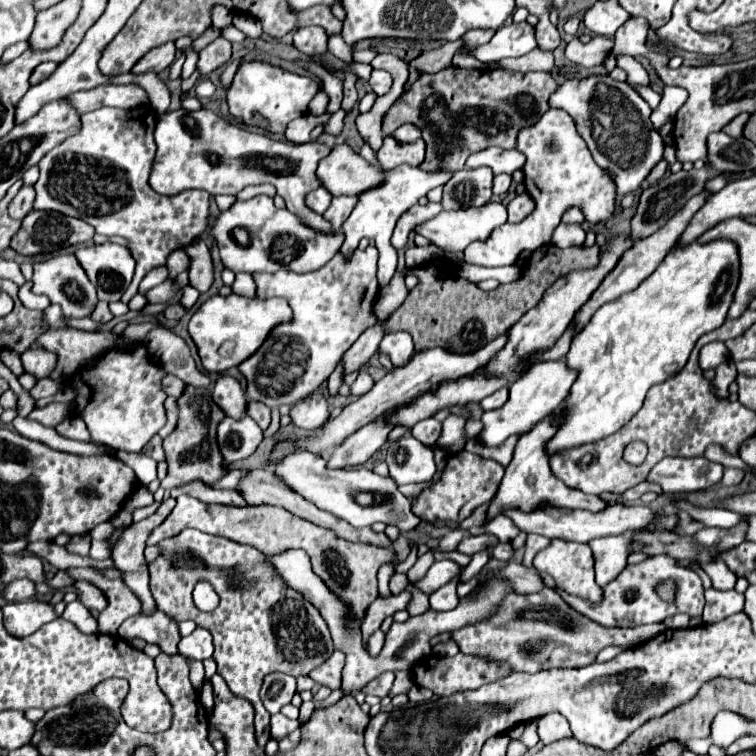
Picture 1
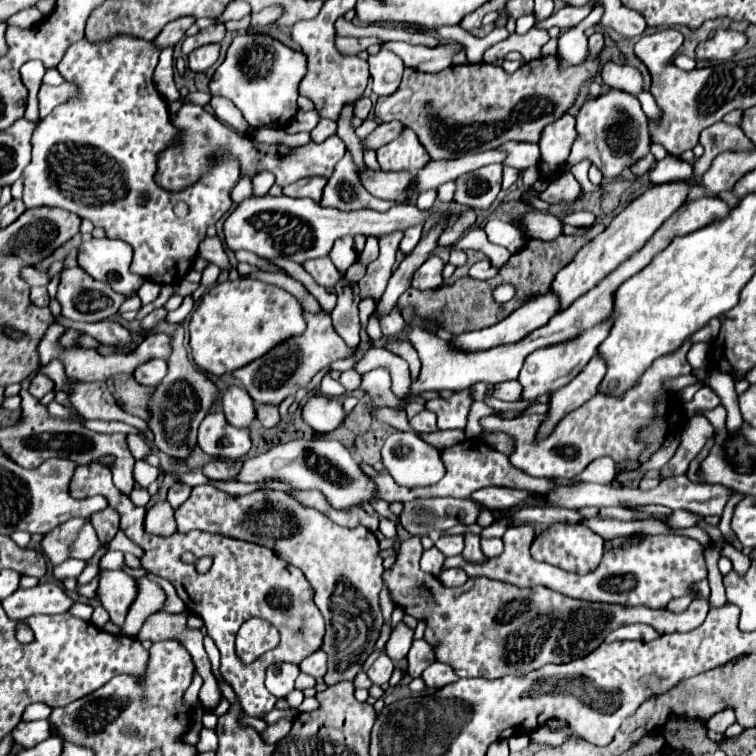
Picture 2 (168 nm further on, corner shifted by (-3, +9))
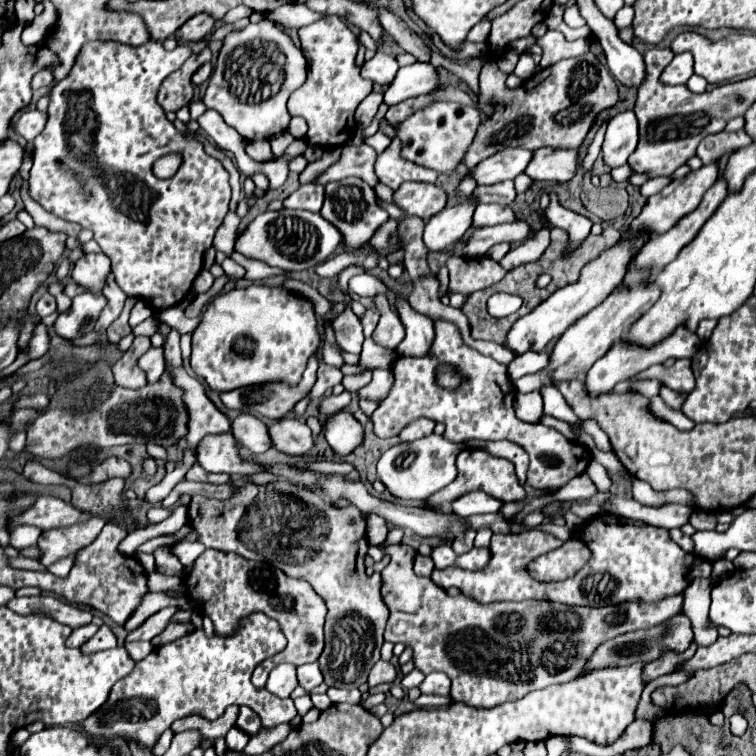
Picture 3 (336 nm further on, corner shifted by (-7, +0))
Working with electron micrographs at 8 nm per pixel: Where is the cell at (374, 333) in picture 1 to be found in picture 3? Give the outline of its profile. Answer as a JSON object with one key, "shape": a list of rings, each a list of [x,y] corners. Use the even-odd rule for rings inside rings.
{"shape":[[[470,196],[466,200],[446,206],[442,212],[432,216],[426,222],[426,230],[424,230],[424,244],[428,248],[428,254],[448,250],[452,244],[456,244],[470,228],[476,206],[478,204],[474,196]]]}

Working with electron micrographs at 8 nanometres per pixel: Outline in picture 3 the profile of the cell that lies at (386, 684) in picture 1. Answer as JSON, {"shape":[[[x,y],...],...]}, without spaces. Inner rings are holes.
{"shape":[[[380,660],[380,662],[372,668],[372,672],[370,672],[370,676],[368,676],[368,684],[370,684],[370,686],[382,684],[382,682],[392,684],[394,680],[396,680],[396,668],[394,668],[390,662],[384,662],[384,660]]]}

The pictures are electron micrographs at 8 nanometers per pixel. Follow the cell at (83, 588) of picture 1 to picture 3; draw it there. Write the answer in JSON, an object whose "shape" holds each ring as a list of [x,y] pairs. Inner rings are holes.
{"shape":[[[148,592],[148,596],[144,596],[144,600],[140,600],[140,608],[136,608],[136,612],[132,612],[132,616],[126,620],[124,628],[126,632],[132,632],[136,626],[140,626],[148,616],[156,614],[158,610],[166,608],[166,606],[180,606],[180,608],[192,608],[190,600],[186,596],[180,598],[170,598],[168,594],[154,594]]]}

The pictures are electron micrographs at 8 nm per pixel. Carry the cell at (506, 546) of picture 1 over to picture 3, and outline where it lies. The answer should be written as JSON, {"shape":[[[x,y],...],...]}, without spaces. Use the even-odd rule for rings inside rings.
{"shape":[[[472,548],[468,554],[456,558],[456,566],[464,570],[480,570],[488,564],[492,552],[490,548]]]}

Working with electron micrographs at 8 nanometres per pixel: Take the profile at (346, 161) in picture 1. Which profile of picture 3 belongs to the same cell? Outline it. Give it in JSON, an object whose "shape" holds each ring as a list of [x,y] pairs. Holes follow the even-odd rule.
{"shape":[[[404,182],[394,192],[394,204],[400,206],[410,216],[428,220],[446,206],[446,192],[436,184],[424,182]]]}

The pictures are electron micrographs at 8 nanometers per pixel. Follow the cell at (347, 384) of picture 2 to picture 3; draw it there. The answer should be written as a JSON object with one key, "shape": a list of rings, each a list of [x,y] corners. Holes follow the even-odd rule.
{"shape":[[[344,390],[344,392],[338,394],[338,396],[328,396],[328,398],[324,398],[322,404],[320,404],[320,410],[322,410],[326,416],[332,416],[332,414],[344,410],[344,408],[350,404],[350,400],[352,400],[352,394],[350,394],[348,390]]]}

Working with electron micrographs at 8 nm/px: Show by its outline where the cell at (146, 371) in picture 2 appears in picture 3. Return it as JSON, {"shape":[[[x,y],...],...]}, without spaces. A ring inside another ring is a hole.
{"shape":[[[136,336],[134,338],[134,344],[130,346],[130,350],[124,352],[124,356],[112,366],[116,386],[136,390],[136,388],[144,388],[148,384],[146,372],[138,368],[136,360],[140,358],[140,352],[146,352],[150,346],[152,346],[150,336]]]}

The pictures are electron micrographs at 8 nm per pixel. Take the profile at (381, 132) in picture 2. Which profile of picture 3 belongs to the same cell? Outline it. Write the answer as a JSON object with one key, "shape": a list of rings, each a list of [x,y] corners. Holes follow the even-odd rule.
{"shape":[[[368,144],[344,146],[340,160],[336,164],[332,164],[316,182],[328,184],[328,182],[334,182],[334,180],[356,176],[356,178],[362,178],[366,184],[370,184],[374,188],[376,182],[378,182],[376,174],[374,174],[376,156],[378,156],[378,152]]]}

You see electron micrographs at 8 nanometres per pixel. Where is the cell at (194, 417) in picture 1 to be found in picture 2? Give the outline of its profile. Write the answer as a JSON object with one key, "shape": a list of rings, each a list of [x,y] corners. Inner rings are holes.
{"shape":[[[182,325],[170,335],[170,357],[166,359],[168,363],[168,373],[166,377],[154,385],[152,397],[146,403],[146,409],[150,413],[148,419],[148,429],[154,433],[154,445],[164,451],[166,455],[174,455],[180,459],[186,459],[186,455],[196,447],[196,431],[200,421],[206,417],[208,407],[212,405],[212,399],[216,399],[218,389],[214,383],[190,361],[184,345],[182,345],[184,329]]]}

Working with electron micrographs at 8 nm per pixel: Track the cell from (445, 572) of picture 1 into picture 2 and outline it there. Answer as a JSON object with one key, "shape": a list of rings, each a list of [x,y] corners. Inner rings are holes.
{"shape":[[[436,547],[428,549],[422,553],[422,559],[420,559],[420,567],[422,571],[430,573],[430,575],[440,575],[442,571],[442,565],[444,565],[444,555],[440,555],[440,551],[436,551]]]}

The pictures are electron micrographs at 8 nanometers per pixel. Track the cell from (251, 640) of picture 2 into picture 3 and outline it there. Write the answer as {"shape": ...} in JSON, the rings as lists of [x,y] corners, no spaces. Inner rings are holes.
{"shape":[[[250,614],[248,622],[244,622],[230,638],[206,638],[204,630],[194,630],[188,636],[154,648],[128,676],[114,684],[102,706],[76,726],[92,738],[134,738],[136,744],[156,744],[160,734],[170,728],[174,720],[194,712],[208,720],[216,720],[230,704],[254,708],[266,728],[292,722],[298,712],[290,698],[276,698],[268,690],[256,690],[250,682],[254,668],[268,656],[282,652],[284,644],[286,636],[282,634],[280,624],[264,614]],[[148,734],[152,734],[152,742]]]}

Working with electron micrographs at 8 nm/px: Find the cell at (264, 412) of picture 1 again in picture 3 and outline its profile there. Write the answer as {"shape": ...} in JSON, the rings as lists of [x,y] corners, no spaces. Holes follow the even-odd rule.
{"shape":[[[284,418],[268,426],[272,446],[286,454],[306,454],[312,448],[312,430],[306,422]]]}

